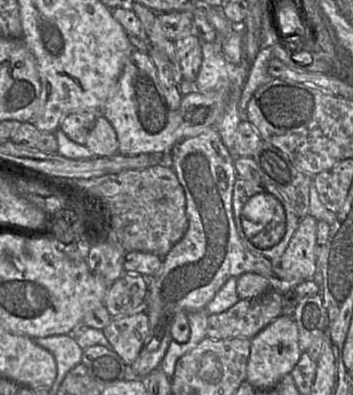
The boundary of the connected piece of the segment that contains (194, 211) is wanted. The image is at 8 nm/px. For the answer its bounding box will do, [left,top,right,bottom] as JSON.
[129,127,302,378]

